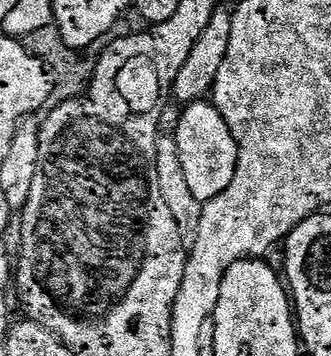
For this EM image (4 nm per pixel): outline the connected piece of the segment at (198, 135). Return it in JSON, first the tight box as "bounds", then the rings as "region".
{"bounds":[173,103,237,202],"region":[[[214,103],[188,104],[180,112],[183,113],[179,116],[179,125],[173,129],[173,135],[181,154],[181,170],[185,170],[193,198],[206,202],[217,198],[217,194],[233,182],[233,174],[237,170],[237,142],[233,142],[233,134]]]}

